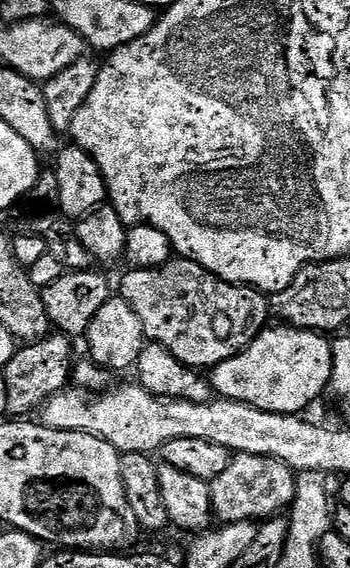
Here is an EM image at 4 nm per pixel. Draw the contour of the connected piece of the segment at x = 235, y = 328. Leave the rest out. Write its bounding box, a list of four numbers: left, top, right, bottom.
[119,257,271,369]

